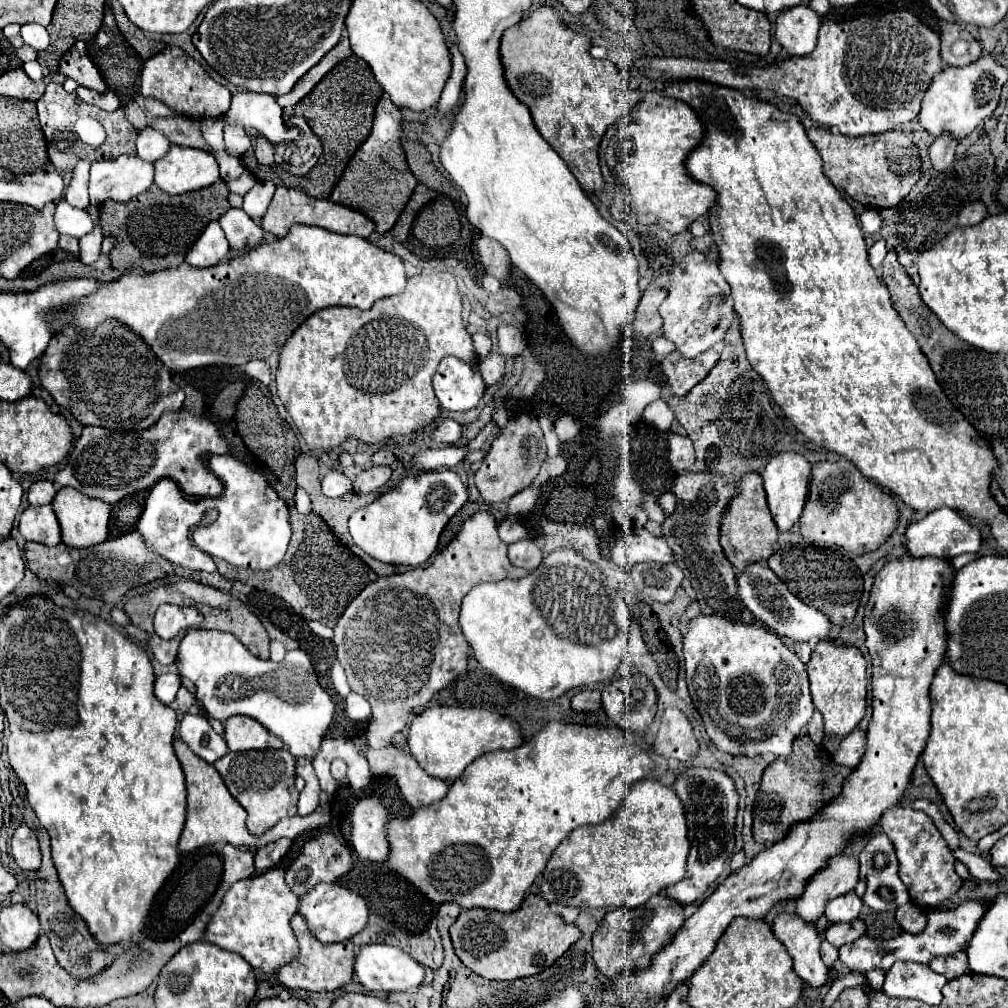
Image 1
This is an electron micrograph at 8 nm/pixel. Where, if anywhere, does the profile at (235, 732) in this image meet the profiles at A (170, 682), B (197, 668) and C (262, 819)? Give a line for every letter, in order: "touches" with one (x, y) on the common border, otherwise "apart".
A: apart
B: touches (260, 723)
C: touches (256, 749)

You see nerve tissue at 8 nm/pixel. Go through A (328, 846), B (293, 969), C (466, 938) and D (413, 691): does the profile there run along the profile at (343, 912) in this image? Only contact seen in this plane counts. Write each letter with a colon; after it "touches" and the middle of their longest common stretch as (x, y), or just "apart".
A: touches (315, 885)
B: touches (315, 935)
C: apart
D: apart

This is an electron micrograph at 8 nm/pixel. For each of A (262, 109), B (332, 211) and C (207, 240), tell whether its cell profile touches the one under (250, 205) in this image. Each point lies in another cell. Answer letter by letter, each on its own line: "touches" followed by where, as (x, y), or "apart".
A: apart
B: touches (269, 203)
C: apart

